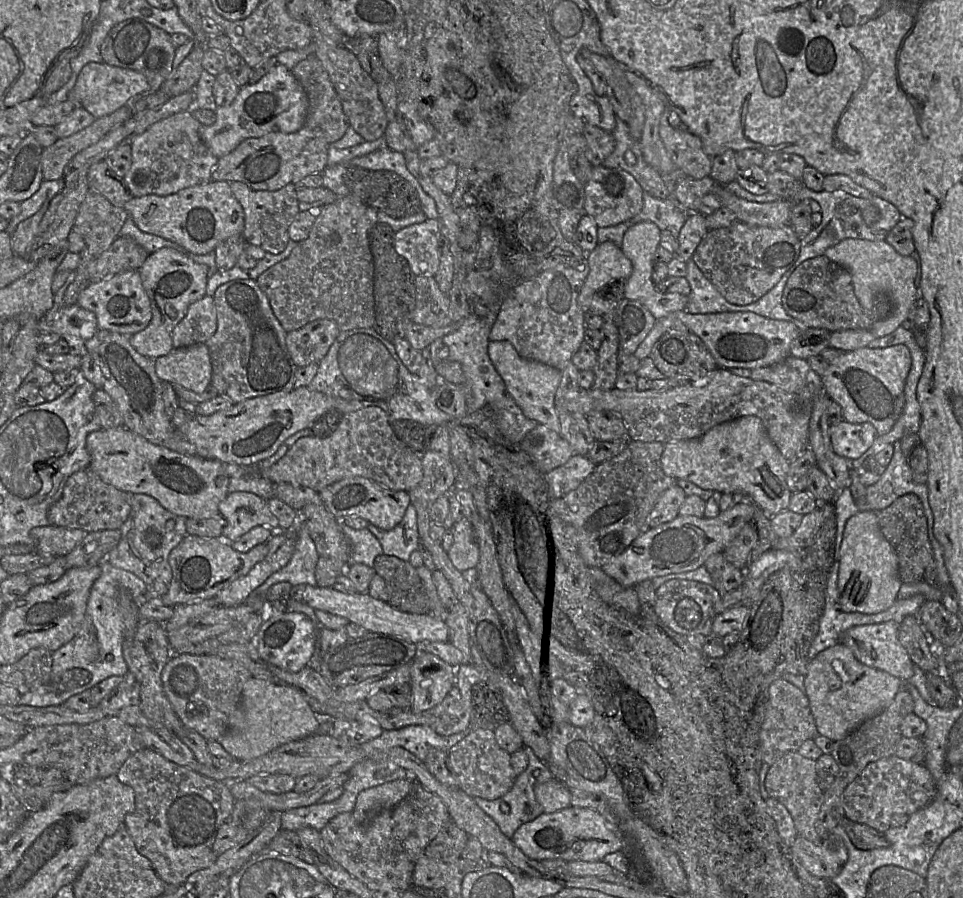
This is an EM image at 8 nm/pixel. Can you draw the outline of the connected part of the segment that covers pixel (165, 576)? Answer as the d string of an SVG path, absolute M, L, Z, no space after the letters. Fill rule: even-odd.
M133 494L131 511L128 518L120 527L121 539L116 547L108 554L108 562L115 568L131 572L151 588L155 580L166 583L172 579L172 569L169 564L171 551L178 546L186 532L186 518L177 516L163 508L152 496ZM174 521L174 528L168 529L166 523Z

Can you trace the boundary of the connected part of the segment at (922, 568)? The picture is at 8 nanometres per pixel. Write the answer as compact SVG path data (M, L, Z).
M915 493L899 497L889 507L873 511L878 518L884 537L895 549L899 560L899 576L902 583L928 580L935 569L932 545L928 536L927 518L922 501Z

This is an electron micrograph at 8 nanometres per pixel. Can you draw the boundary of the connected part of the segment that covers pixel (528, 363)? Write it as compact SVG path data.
M491 341L488 346L489 357L504 380L506 388L524 415L561 433L561 424L555 405L555 396L561 381L561 371L550 365L521 357L508 341Z

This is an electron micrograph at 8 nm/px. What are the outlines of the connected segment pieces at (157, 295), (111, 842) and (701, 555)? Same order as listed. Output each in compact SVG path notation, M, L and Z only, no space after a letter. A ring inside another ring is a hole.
M161 248L149 254L137 271L150 300L152 318L145 329L130 337L130 343L141 355L156 359L174 348L172 330L184 318L188 307L206 295L208 267L194 262L173 248Z
M122 825L114 835L104 839L98 848L98 853L125 859L129 863L143 869L153 868L153 864L138 852L125 825Z
M740 503L714 518L678 516L673 521L648 529L638 536L620 555L604 565L604 572L620 585L634 587L645 581L672 573L695 570L713 554L724 552L741 529L753 522L757 506Z

